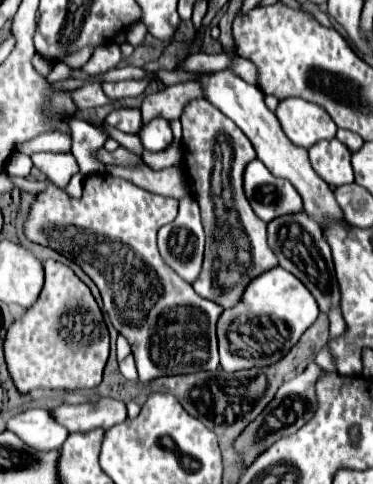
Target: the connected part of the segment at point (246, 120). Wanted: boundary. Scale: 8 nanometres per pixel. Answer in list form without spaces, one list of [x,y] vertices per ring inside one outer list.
[[[215,71],[215,73],[197,73],[197,79],[201,83],[203,95],[207,101],[211,101],[219,111],[223,111],[229,119],[233,119],[237,123],[237,127],[249,137],[249,141],[253,143],[257,157],[267,165],[267,169],[281,177],[287,179],[295,185],[295,189],[299,191],[299,195],[303,197],[303,207],[307,213],[311,213],[311,217],[315,217],[315,221],[319,221],[323,225],[323,217],[327,217],[327,213],[331,213],[331,217],[343,217],[335,197],[333,197],[333,189],[321,181],[317,177],[317,173],[311,167],[309,161],[309,153],[307,149],[293,145],[289,141],[289,137],[283,133],[279,119],[275,117],[275,113],[271,113],[263,101],[263,91],[255,85],[245,83],[239,75],[231,73],[231,71]]]

